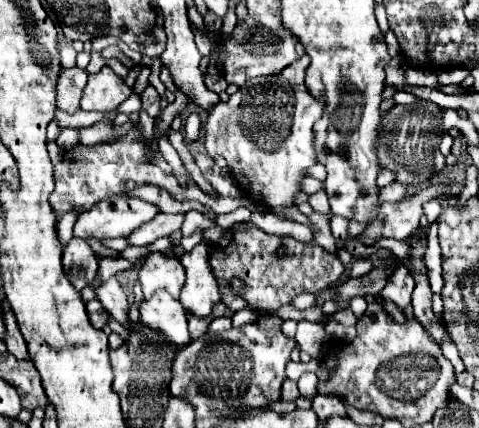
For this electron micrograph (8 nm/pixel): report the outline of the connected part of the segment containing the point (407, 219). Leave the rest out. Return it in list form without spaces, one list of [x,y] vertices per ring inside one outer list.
[[[439,182],[439,184],[429,184],[427,188],[423,188],[419,194],[407,198],[407,200],[399,200],[399,202],[383,202],[381,204],[381,212],[385,212],[385,220],[381,220],[381,224],[377,224],[377,228],[367,228],[361,234],[361,240],[365,244],[373,244],[379,238],[397,238],[403,240],[407,238],[415,226],[419,224],[419,218],[423,216],[423,204],[445,194],[445,190],[451,184],[447,182]]]

